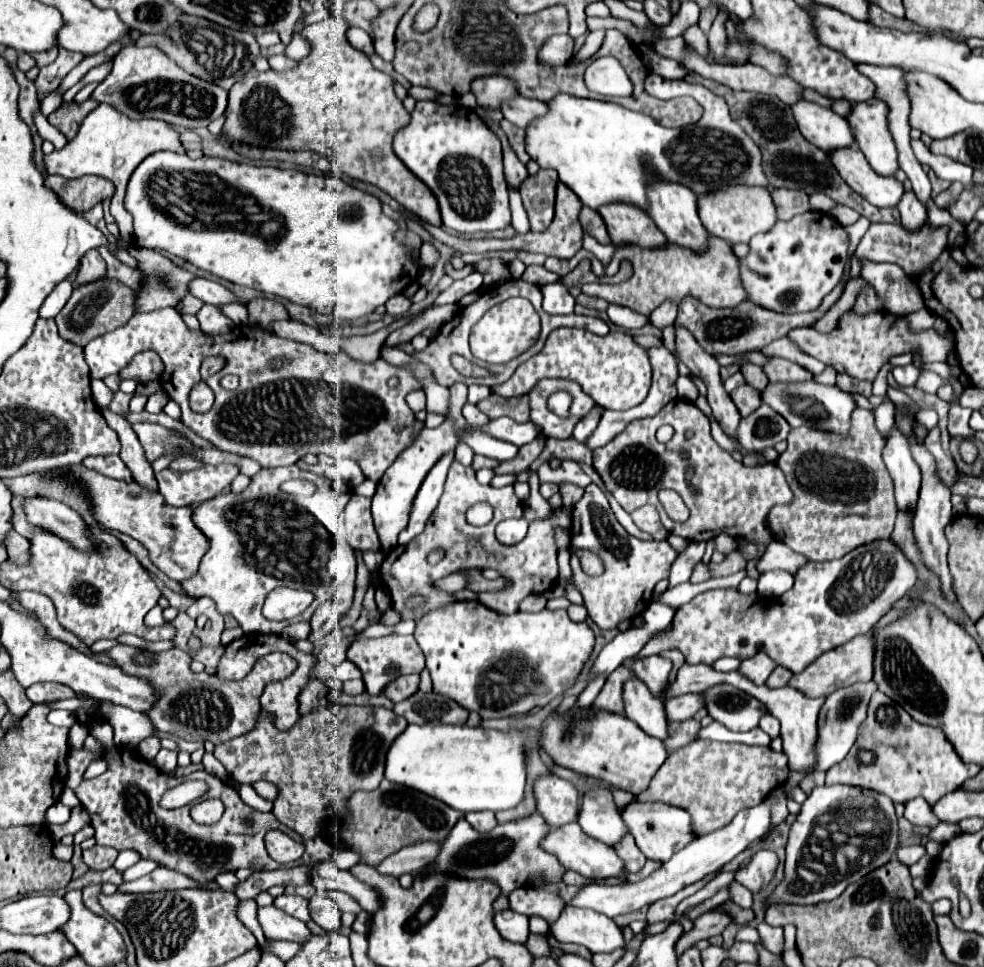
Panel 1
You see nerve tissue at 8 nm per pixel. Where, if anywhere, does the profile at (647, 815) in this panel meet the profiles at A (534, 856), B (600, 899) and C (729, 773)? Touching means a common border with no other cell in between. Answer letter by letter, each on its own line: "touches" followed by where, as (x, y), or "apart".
A: apart
B: touches (678, 850)
C: touches (677, 807)

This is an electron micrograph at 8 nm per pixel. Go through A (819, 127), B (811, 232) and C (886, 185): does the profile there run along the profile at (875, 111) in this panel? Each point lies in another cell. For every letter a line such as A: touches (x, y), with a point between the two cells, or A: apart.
A: touches (853, 131)
B: apart
C: touches (871, 165)

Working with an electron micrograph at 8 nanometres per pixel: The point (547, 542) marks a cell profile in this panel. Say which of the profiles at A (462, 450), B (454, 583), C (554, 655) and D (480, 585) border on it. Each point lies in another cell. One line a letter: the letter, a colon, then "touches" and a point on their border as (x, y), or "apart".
A: touches (461, 462)
B: touches (446, 577)
C: touches (496, 610)
D: touches (494, 590)

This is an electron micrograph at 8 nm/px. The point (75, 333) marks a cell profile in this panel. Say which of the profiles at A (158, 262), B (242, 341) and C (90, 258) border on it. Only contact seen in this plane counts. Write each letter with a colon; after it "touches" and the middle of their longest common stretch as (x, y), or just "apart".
A: touches (135, 300)
B: touches (112, 329)
C: touches (90, 281)

